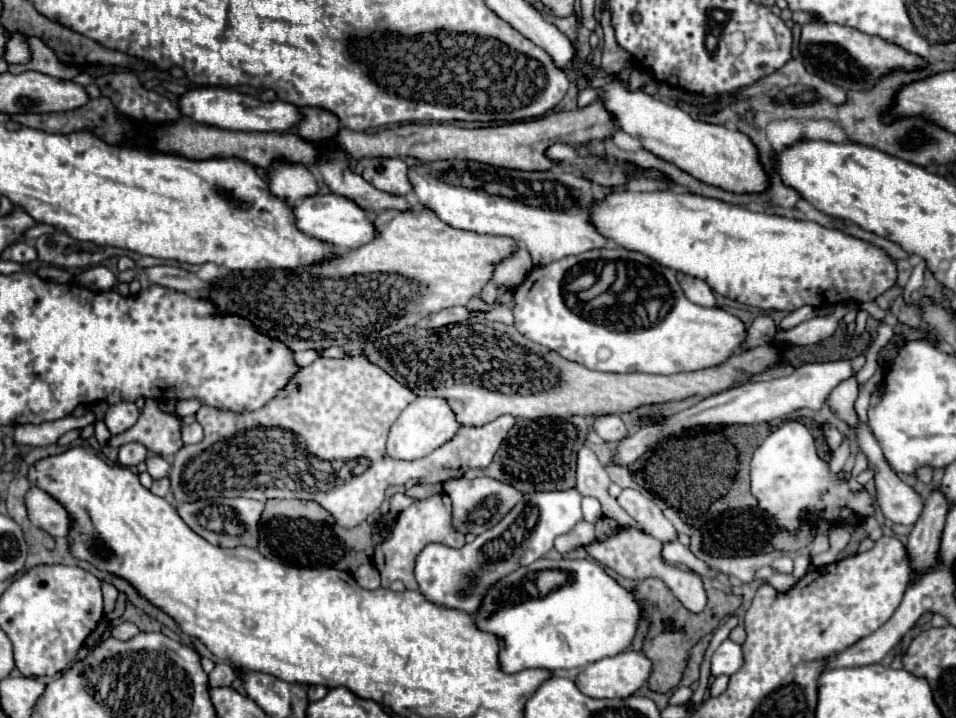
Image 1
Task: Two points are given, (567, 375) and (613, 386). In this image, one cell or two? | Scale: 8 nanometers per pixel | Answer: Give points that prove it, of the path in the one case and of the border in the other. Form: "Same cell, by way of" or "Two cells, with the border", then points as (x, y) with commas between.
Same cell, by way of (602, 394)

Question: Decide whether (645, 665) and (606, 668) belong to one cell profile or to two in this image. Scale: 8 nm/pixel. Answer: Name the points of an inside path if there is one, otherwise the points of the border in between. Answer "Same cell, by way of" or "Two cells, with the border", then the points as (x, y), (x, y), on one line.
Same cell, by way of (637, 660)

